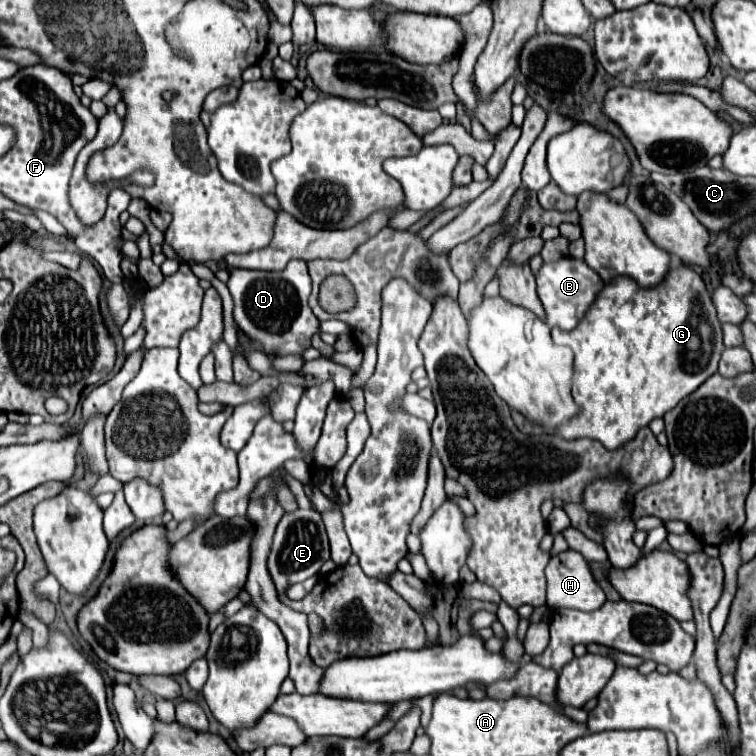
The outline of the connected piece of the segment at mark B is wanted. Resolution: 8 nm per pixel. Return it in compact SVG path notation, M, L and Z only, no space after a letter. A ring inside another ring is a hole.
M560 259L554 263L544 263L538 277L538 297L546 309L546 323L548 327L560 327L564 331L570 331L578 325L578 321L584 317L586 309L596 299L598 291L604 287L604 281L598 277L596 271L592 271L584 259Z

